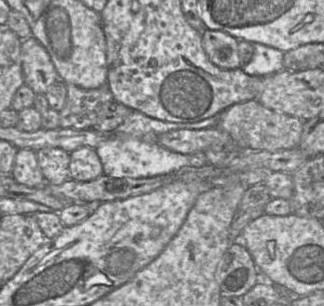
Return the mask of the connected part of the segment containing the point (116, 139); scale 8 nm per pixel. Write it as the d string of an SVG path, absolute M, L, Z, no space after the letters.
M131 111L123 123L109 134L95 150L103 166L103 175L115 178L146 178L164 175L188 165L188 156L168 150L157 141L159 135L173 130L199 130L218 126L218 116L196 123L177 123L149 117L139 111Z

